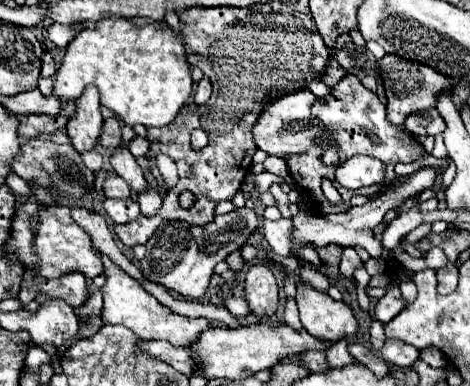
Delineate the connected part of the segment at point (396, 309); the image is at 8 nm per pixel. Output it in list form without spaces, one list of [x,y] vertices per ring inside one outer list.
[[[391,286],[387,290],[387,294],[377,302],[375,306],[375,318],[381,320],[383,324],[387,324],[389,320],[393,320],[401,310],[405,308],[405,302],[401,298],[401,292],[397,286]]]

